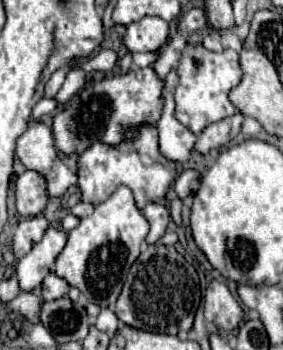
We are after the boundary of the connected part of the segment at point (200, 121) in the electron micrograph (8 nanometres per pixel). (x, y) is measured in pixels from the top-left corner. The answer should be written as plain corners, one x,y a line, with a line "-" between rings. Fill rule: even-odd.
188,44
182,52
180,66
178,66
178,86
174,90
176,100
176,118
196,136
212,122
218,122
226,116
232,116
236,108
228,100
228,92
236,86
242,78
242,70
238,64
238,54
234,50
224,52
210,52
202,44
-
196,60
200,64
196,64

